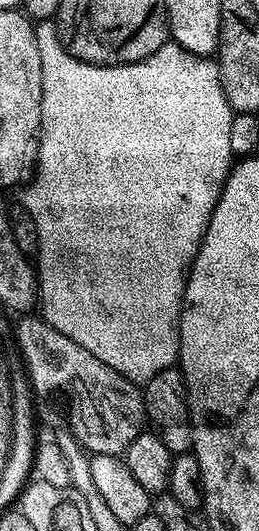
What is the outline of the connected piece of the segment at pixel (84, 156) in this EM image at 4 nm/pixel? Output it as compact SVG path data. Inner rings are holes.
M51 18L38 21L35 24L37 50L41 53L41 76L43 82L41 118L43 119L43 123L39 137L37 167L33 173L33 179L26 185L25 191L27 193L21 196L22 204L27 207L29 214L33 214L33 222L37 222L37 234L39 235L39 251L37 253L37 304L38 307L43 307L43 312L41 311L42 319L54 326L61 334L65 334L65 338L73 338L73 342L77 342L77 346L85 346L85 350L89 350L89 354L93 354L93 358L101 358L101 362L105 362L105 366L117 370L117 374L121 374L127 380L133 380L136 384L143 386L146 385L148 380L152 380L157 374L161 374L161 370L172 367L179 358L179 316L183 313L183 292L187 289L187 273L191 270L191 263L195 261L195 255L199 253L203 235L209 226L213 210L223 193L223 184L227 181L227 175L233 167L233 153L229 146L229 126L231 125L231 117L233 115L231 104L227 101L227 95L221 86L219 65L214 59L198 56L189 50L185 50L179 44L168 42L162 44L152 56L144 60L139 60L135 64L109 64L106 66L102 64L89 64L86 60L79 60L78 57L71 54L68 45L64 41L62 44L55 37L55 28L57 32L56 21Z

